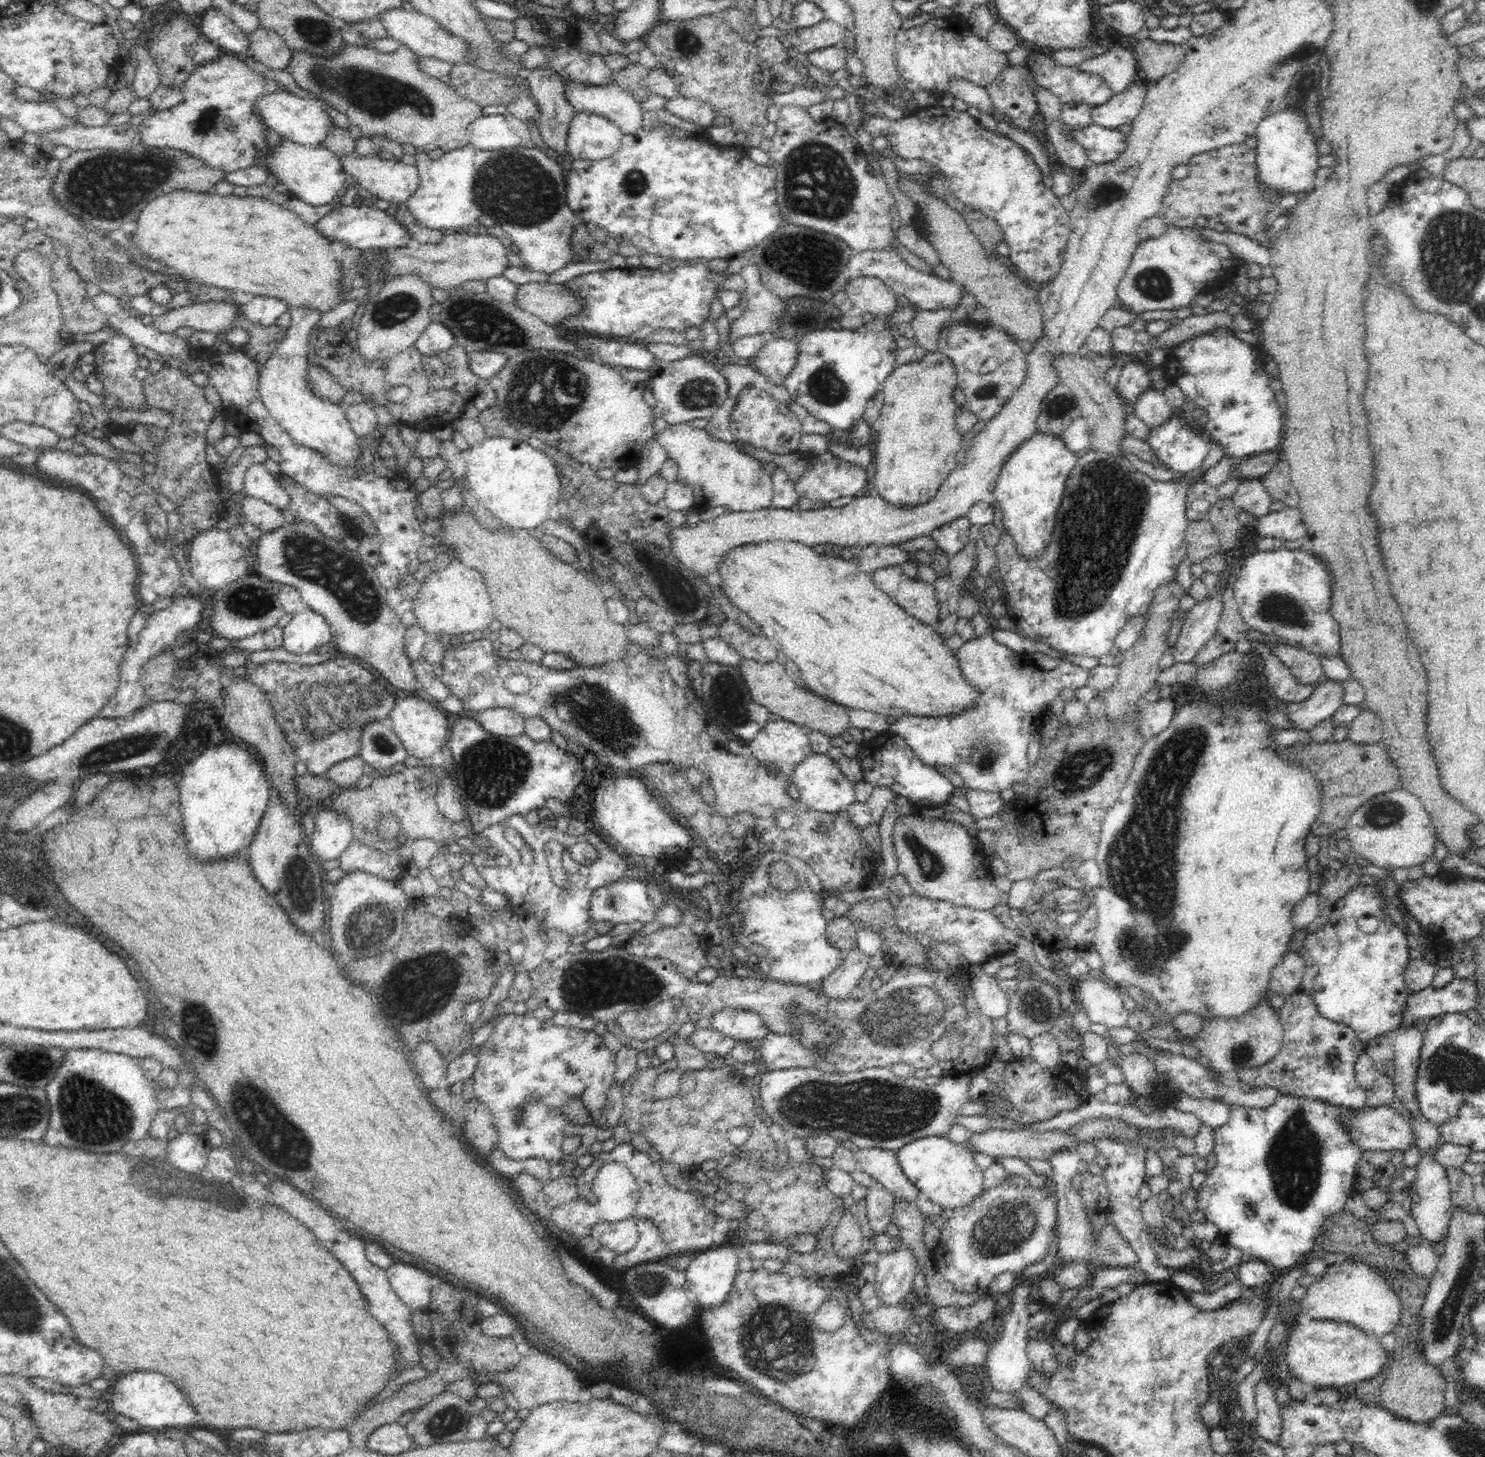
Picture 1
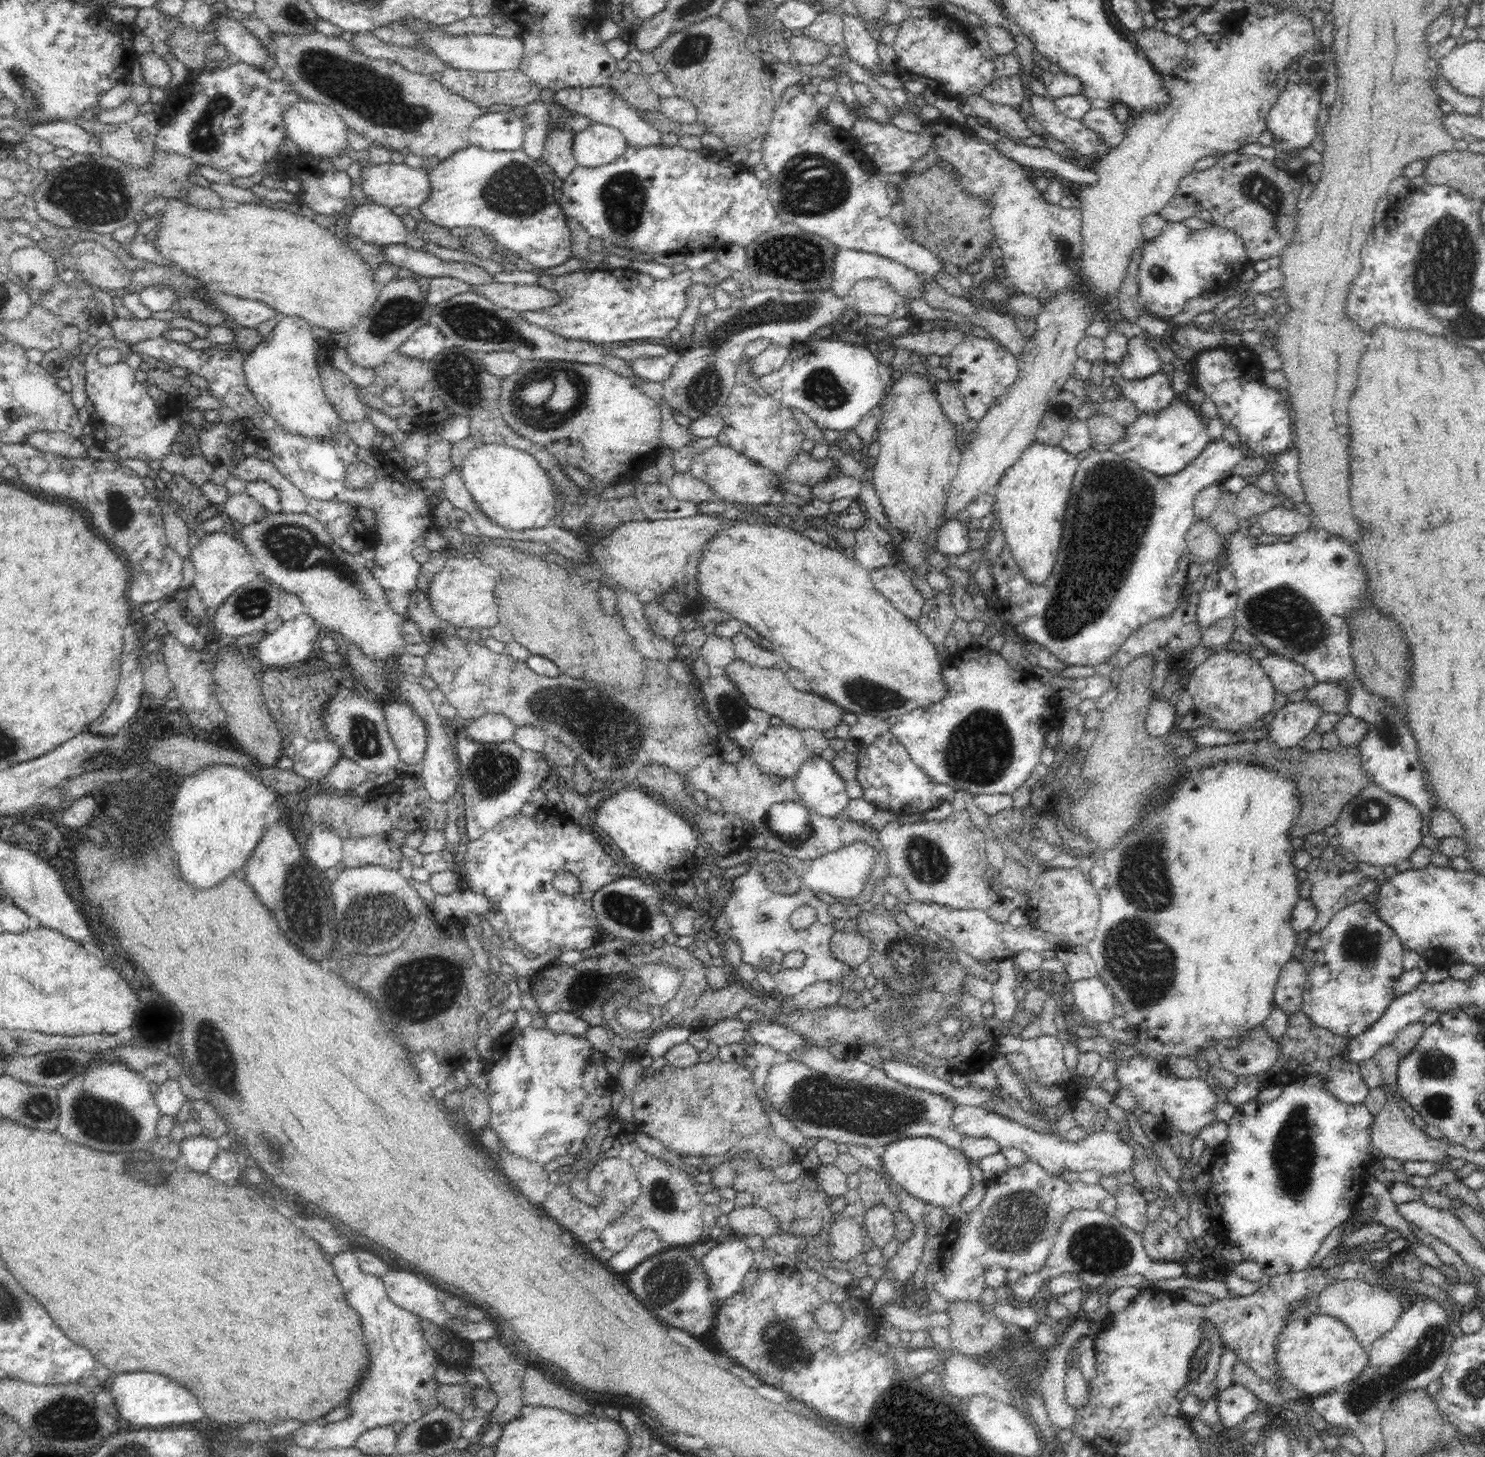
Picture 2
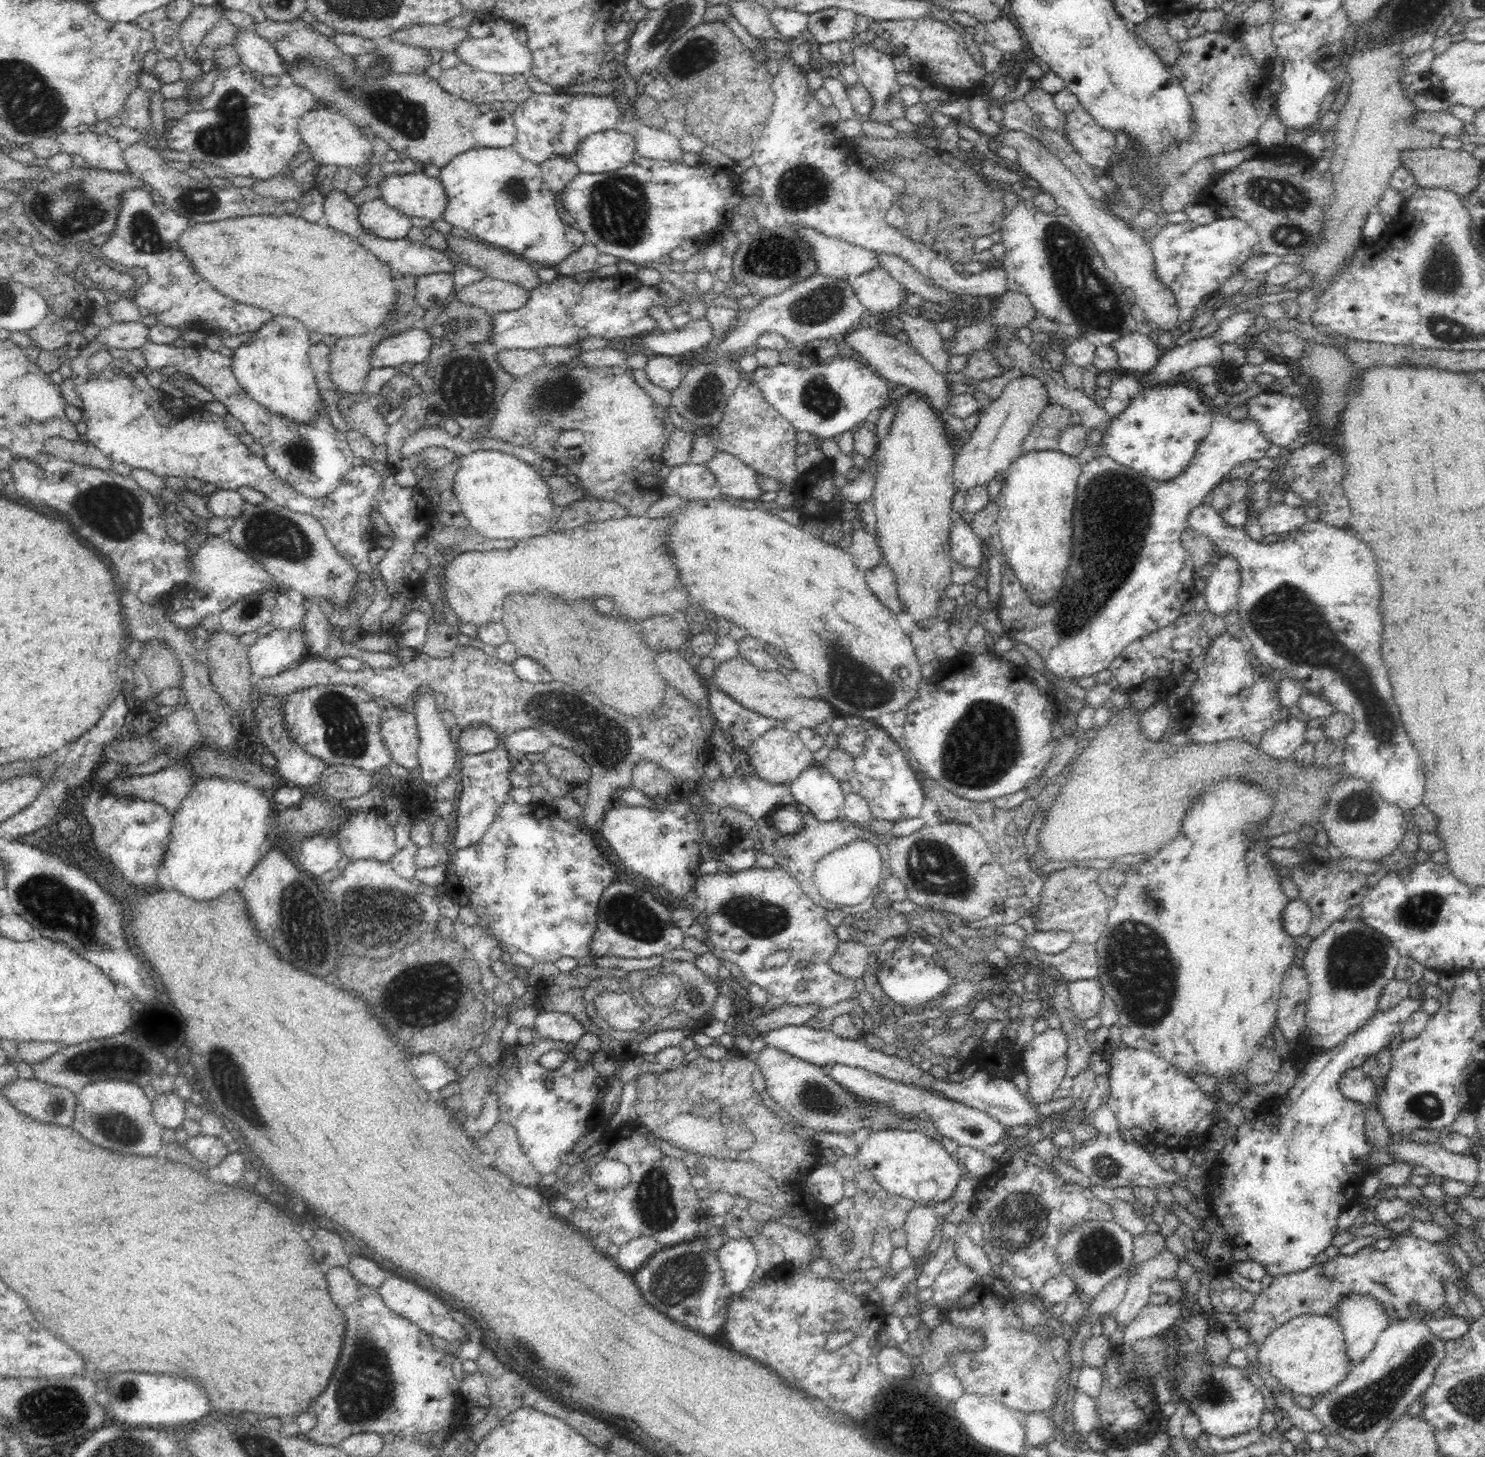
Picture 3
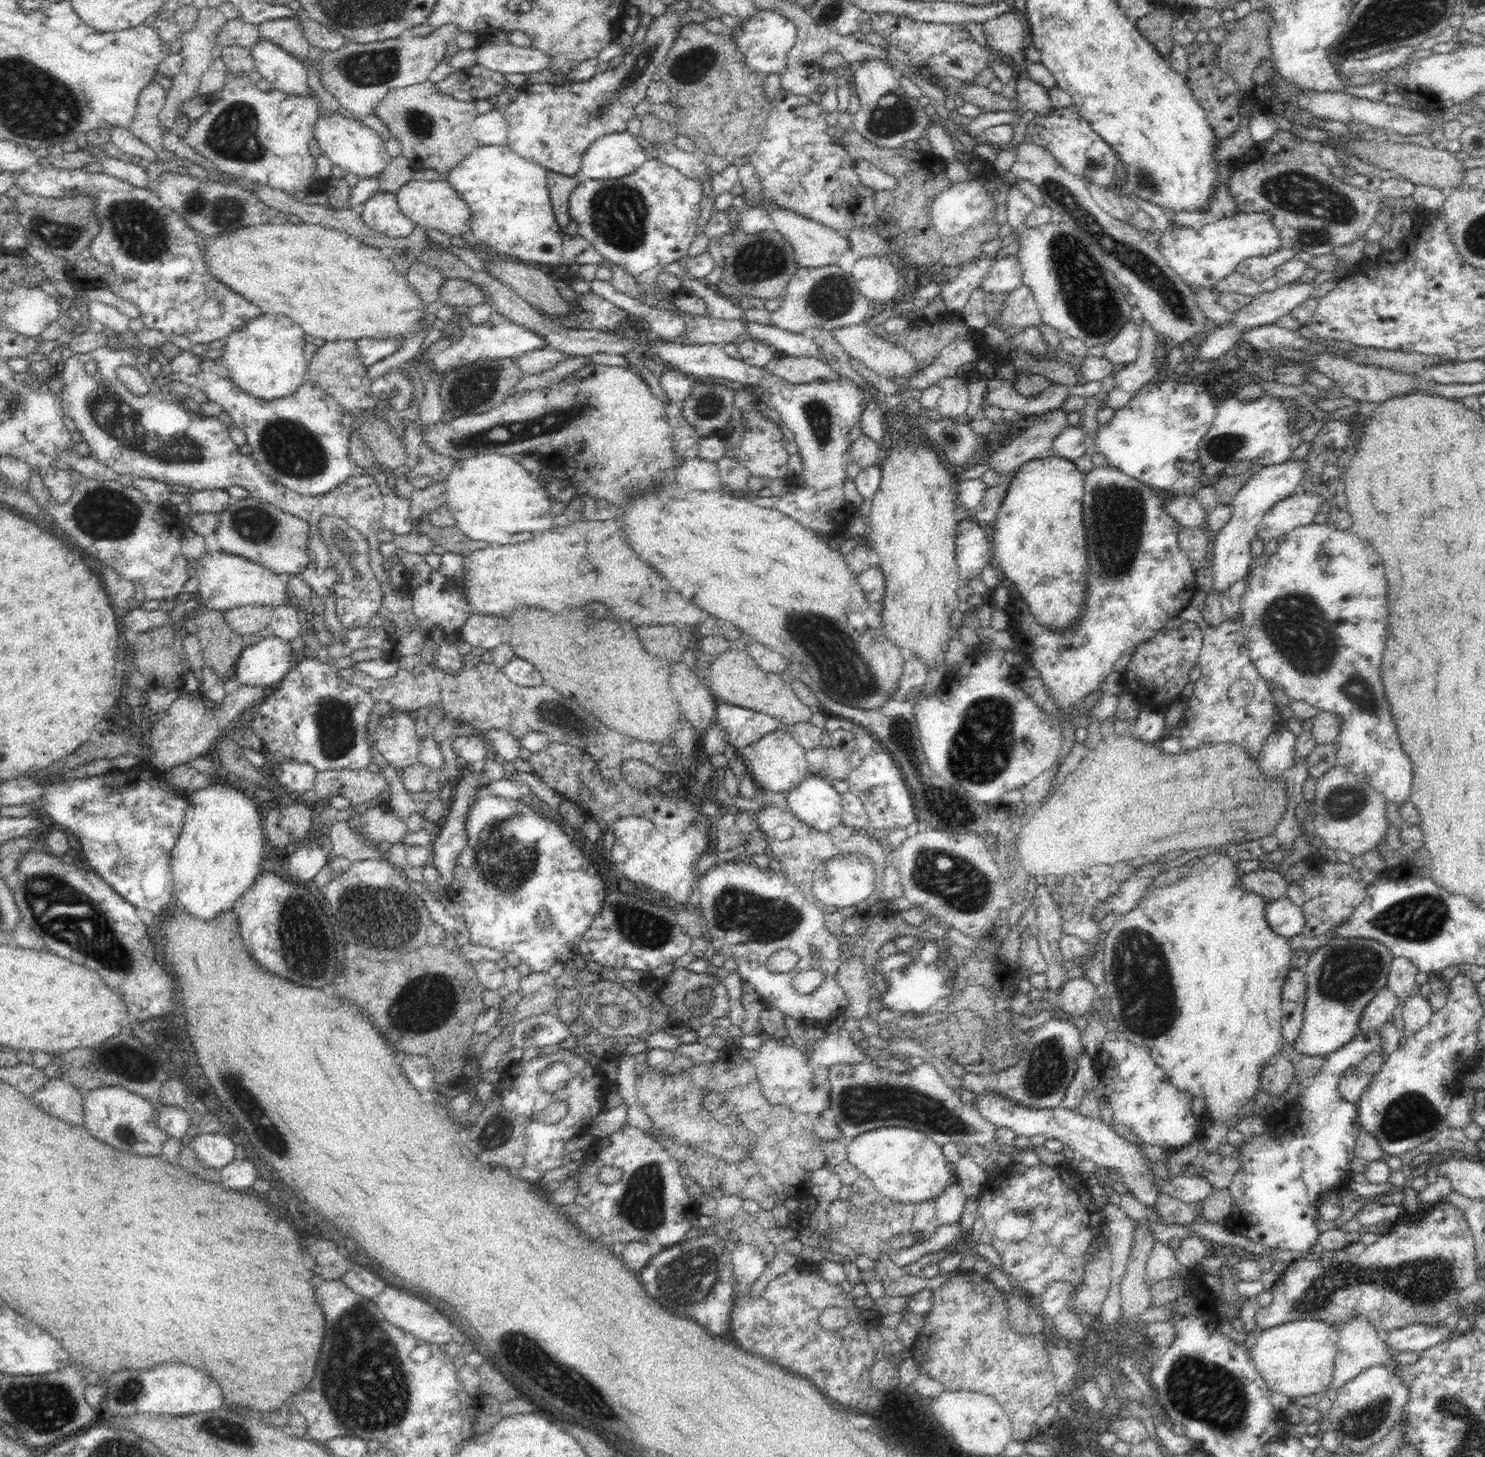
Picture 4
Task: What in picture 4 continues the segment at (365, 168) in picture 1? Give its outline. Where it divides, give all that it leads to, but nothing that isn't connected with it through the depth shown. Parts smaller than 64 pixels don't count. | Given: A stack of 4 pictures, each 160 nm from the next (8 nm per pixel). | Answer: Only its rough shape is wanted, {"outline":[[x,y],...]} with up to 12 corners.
{"outline":[[444,177],[412,179],[395,193],[416,226],[470,232],[470,207]]}

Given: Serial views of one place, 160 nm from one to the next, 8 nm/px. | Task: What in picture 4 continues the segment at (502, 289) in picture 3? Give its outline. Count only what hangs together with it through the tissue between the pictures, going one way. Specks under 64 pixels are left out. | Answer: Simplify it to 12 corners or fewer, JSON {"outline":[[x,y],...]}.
{"outline":[[445,277],[438,293],[459,312],[486,303],[483,288]]}

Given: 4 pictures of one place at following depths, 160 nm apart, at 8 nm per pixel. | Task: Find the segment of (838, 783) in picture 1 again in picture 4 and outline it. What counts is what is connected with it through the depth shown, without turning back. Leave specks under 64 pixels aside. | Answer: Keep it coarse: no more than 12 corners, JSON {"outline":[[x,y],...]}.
{"outline":[[823,774],[787,792],[788,810],[827,832],[842,824],[841,794]]}

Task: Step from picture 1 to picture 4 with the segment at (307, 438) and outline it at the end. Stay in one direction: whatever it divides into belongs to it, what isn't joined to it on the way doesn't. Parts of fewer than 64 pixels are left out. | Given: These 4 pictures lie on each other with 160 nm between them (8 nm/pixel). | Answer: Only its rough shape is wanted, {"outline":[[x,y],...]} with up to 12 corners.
{"outline":[[260,314],[230,332],[222,359],[252,397],[306,382],[305,333]]}

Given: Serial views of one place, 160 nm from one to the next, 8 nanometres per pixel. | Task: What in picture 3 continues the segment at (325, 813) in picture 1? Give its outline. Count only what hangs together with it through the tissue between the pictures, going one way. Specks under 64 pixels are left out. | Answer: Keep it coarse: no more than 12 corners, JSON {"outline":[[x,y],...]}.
{"outline":[[335,836],[298,841],[296,862],[312,878],[332,870],[342,857]]}

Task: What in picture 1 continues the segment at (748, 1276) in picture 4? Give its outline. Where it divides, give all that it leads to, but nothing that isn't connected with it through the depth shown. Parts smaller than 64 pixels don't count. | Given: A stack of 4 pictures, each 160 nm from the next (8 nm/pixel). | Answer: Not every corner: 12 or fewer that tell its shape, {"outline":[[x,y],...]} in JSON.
{"outline":[[732,1246],[694,1254],[684,1268],[701,1308],[726,1301],[739,1271]]}

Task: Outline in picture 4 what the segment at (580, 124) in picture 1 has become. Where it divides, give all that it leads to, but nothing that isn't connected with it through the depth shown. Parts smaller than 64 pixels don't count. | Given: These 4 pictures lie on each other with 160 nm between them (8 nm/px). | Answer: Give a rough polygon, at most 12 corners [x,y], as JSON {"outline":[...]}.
{"outline":[[628,131],[606,134],[584,152],[576,178],[622,178],[647,159]]}

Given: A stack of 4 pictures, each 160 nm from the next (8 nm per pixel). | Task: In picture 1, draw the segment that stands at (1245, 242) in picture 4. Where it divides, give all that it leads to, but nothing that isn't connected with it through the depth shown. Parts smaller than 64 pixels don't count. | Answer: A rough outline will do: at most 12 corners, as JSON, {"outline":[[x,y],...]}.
{"outline":[[1198,228],[1138,244],[1116,288],[1136,314],[1186,308],[1239,262]]}

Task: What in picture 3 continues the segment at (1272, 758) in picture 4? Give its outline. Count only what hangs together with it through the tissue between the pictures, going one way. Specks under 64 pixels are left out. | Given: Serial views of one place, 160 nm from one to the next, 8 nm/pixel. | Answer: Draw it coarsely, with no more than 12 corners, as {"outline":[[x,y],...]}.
{"outline":[[1291,718],[1264,732],[1259,747],[1284,760],[1305,742],[1307,723]]}

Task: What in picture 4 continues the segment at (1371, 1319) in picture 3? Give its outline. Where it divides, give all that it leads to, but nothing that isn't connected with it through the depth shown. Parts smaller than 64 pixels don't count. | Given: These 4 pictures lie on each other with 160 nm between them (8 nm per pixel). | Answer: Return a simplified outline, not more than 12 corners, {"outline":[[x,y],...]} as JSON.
{"outline":[[1364,1316],[1339,1327],[1332,1394],[1372,1366],[1393,1364]]}

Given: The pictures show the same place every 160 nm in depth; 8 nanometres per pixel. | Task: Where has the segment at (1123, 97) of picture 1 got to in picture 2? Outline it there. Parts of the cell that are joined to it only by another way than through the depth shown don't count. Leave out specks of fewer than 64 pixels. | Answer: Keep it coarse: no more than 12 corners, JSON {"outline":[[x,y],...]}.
{"outline":[[1090,108],[1081,123],[1116,148],[1129,123],[1118,122],[1110,109]]}

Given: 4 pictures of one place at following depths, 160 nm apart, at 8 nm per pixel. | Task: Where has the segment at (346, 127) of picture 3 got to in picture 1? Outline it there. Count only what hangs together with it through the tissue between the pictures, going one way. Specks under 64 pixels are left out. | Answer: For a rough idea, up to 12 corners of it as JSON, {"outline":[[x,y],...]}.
{"outline":[[284,87],[254,113],[285,140],[323,145],[333,122],[319,99]]}

